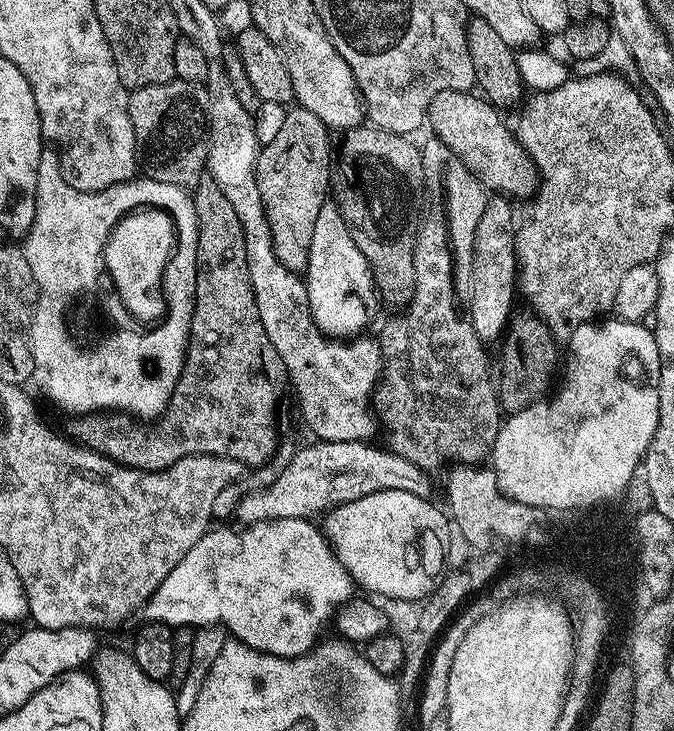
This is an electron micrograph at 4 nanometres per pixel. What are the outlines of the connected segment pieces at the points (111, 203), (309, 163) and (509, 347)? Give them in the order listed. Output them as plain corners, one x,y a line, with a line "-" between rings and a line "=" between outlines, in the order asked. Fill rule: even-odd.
45,146
42,150
36,173
36,213
22,241
26,262
34,274
34,282
40,287
40,299
36,301
32,330
28,334
32,343
35,383
40,383
41,390
68,412
92,414
97,410
123,410
137,418
155,418
168,407
168,399
184,369
184,349
188,347
198,256
198,226
191,195
183,188
170,186
170,182
158,182
147,174
101,192
74,190
74,186
62,178
58,152
52,146
-
144,201
162,206
176,227
168,268
170,310
162,325
140,335
134,343
124,342
121,348
115,348
101,342
110,342
114,338
124,340
126,312
112,292
88,282
97,257
90,242
92,220
98,220
98,214
86,214
82,210
102,208
102,214
110,214
112,208
133,210
144,205
-
72,299
70,324
78,341
64,325
64,311
=
299,106
288,108
286,118
282,122
282,131
272,139
269,144
263,145
256,154
256,181
258,182
258,194
262,198
262,206
266,210
266,222
270,222
270,238
274,246
274,252
278,254
278,260
292,272
303,273
308,267
310,258
310,241
314,238
314,222
318,222
318,210
326,203
330,196
330,181
334,176
334,140
330,137
330,129
319,118
318,114
310,114
310,110
=
536,314
511,317
503,337
504,349
500,352
500,376
498,372
498,395
500,407
511,414
526,410
535,400
545,399
548,387
552,384
552,375
556,372
556,359
560,352
558,341
548,325

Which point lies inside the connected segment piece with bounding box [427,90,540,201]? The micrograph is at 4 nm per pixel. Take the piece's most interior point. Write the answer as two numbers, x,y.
472,127

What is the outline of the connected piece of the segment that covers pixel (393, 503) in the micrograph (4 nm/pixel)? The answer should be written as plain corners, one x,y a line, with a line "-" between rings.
382,490
378,494
366,494
366,498
358,498
327,513
322,520
322,531
336,551
337,558
344,564
344,569
359,587
361,584
366,591
389,596
392,600
420,602
432,593
445,575
444,559
448,556
450,520
432,503
431,499
418,498
418,494
406,494
406,490

